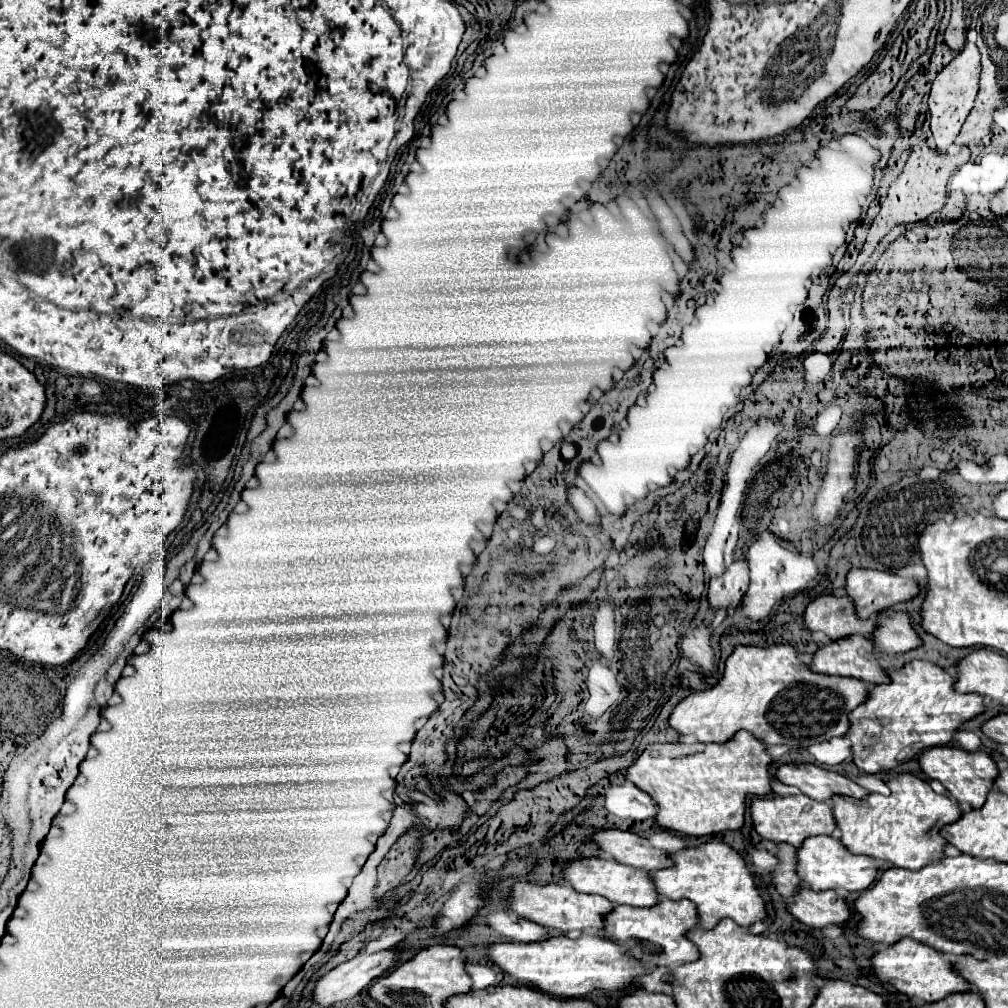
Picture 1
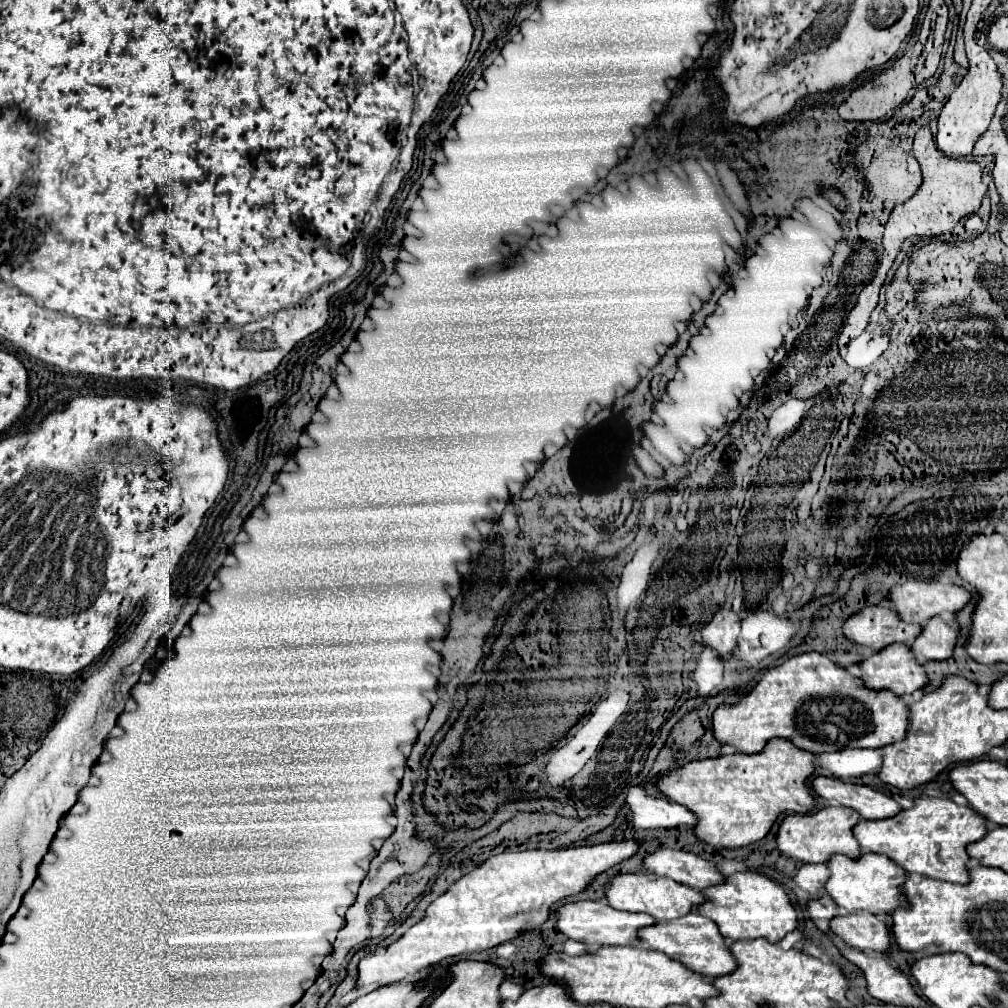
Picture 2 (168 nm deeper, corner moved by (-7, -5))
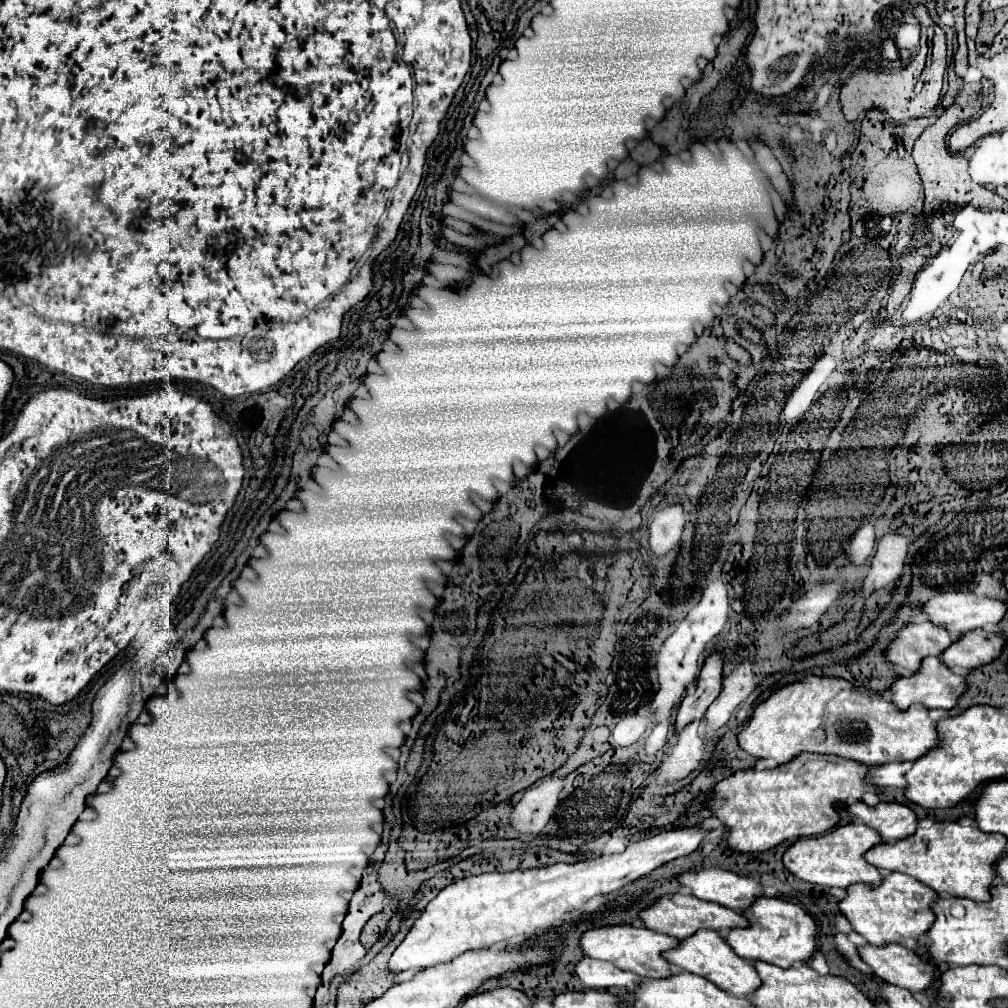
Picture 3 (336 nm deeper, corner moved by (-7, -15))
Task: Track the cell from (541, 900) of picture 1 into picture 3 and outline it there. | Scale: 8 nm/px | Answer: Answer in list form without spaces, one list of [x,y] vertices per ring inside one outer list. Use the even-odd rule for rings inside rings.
[[[607,925],[599,929],[589,929],[581,937],[581,949],[585,951],[585,955],[593,959],[609,961],[623,971],[631,971],[647,979],[667,979],[675,973],[675,969],[671,969],[671,963],[663,957],[663,953],[669,949],[675,949],[677,945],[679,945],[679,939],[661,935],[645,927],[633,927],[633,925]]]

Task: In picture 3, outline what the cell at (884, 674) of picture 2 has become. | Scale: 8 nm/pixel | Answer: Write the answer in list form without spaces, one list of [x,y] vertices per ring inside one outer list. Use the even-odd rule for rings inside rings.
[[[939,657],[925,659],[925,671],[911,677],[901,677],[893,687],[893,703],[905,711],[915,703],[931,709],[953,709],[959,697],[969,689],[965,677],[955,675]]]

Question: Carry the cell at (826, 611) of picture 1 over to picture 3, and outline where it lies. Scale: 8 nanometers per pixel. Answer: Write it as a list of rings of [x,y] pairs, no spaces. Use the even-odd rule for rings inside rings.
[[[929,621],[909,623],[887,649],[887,659],[899,667],[901,675],[913,675],[919,671],[925,657],[941,655],[955,641],[957,637],[943,625],[933,625]]]

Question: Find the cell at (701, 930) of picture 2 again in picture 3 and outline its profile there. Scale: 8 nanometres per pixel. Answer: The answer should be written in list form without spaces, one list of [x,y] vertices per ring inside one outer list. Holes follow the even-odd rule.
[[[701,929],[695,935],[691,935],[689,939],[681,941],[679,947],[665,953],[665,959],[673,961],[675,967],[683,967],[683,971],[689,971],[689,973],[695,973],[695,975],[701,975],[701,977],[713,981],[717,987],[721,987],[723,991],[727,991],[735,997],[747,997],[761,987],[761,977],[755,971],[755,965],[749,959],[739,957],[729,947],[725,937],[711,929]]]

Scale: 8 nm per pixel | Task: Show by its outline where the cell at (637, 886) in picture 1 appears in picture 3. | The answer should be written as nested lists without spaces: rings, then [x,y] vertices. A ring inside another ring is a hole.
[[[683,893],[661,897],[653,907],[649,907],[649,909],[645,909],[641,913],[641,921],[643,921],[643,925],[647,929],[653,929],[657,933],[671,935],[671,937],[675,937],[679,941],[691,937],[699,929],[713,929],[713,931],[719,931],[721,929],[721,931],[729,931],[729,929],[735,929],[735,927],[749,927],[749,921],[739,911],[727,909],[727,907],[717,905],[717,903],[711,903],[711,901],[697,899],[695,895],[683,895]]]

